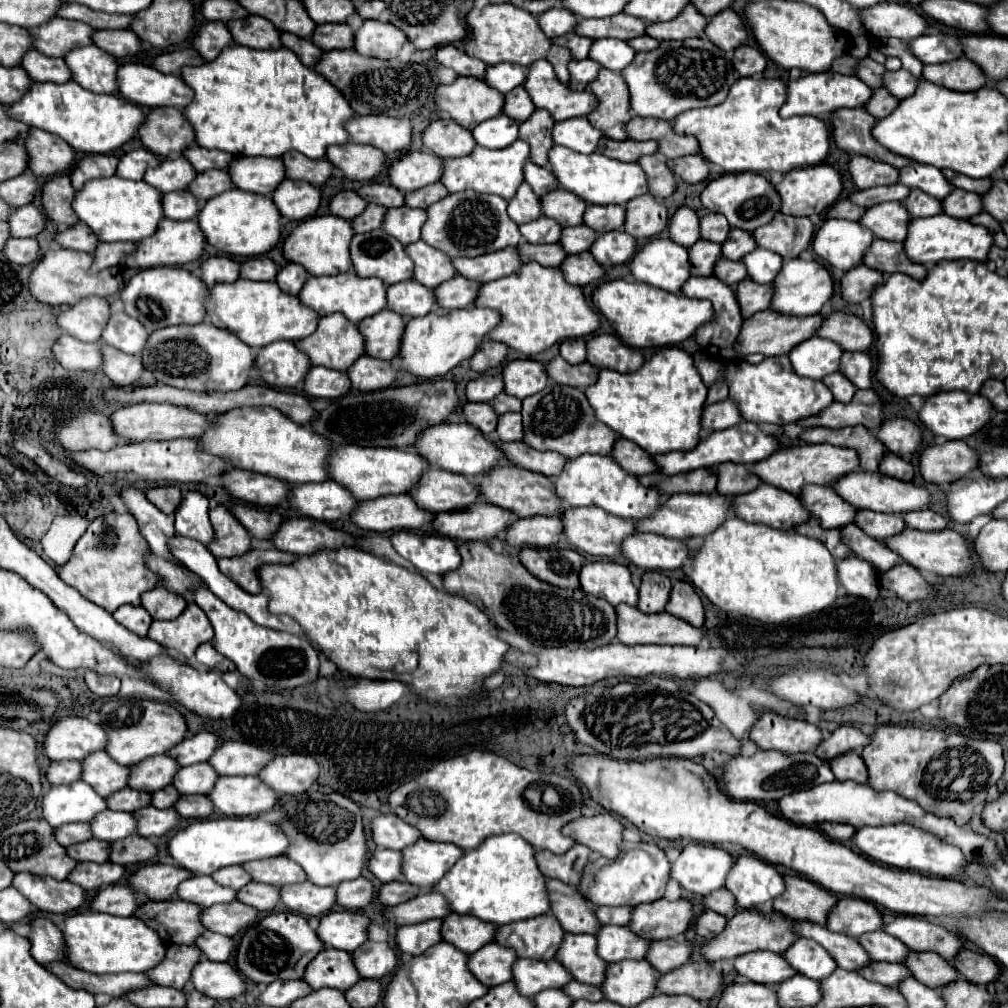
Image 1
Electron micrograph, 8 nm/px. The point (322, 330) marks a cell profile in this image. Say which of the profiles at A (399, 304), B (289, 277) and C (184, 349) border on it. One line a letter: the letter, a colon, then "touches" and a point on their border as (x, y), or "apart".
A: apart
B: apart
C: apart

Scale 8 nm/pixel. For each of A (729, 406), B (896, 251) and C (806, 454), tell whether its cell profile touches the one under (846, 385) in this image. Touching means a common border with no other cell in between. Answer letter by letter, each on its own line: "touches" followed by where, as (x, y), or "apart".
A: apart
B: apart
C: apart

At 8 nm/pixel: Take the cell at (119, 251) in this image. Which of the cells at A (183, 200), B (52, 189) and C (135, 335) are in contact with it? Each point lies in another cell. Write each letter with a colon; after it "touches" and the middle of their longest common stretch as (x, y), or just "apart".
A: apart
B: apart
C: apart

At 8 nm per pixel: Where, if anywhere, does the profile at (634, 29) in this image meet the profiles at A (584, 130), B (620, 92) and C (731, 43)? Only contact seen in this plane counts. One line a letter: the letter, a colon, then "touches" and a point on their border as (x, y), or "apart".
A: apart
B: apart
C: apart

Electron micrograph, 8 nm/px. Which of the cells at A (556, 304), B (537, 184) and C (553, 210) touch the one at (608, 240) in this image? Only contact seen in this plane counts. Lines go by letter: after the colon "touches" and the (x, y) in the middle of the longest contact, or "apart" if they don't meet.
A: apart
B: apart
C: apart

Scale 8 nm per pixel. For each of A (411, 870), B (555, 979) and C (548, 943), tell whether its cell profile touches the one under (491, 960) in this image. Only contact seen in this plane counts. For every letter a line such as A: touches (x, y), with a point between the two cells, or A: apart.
A: apart
B: touches (512, 969)
C: touches (507, 946)

